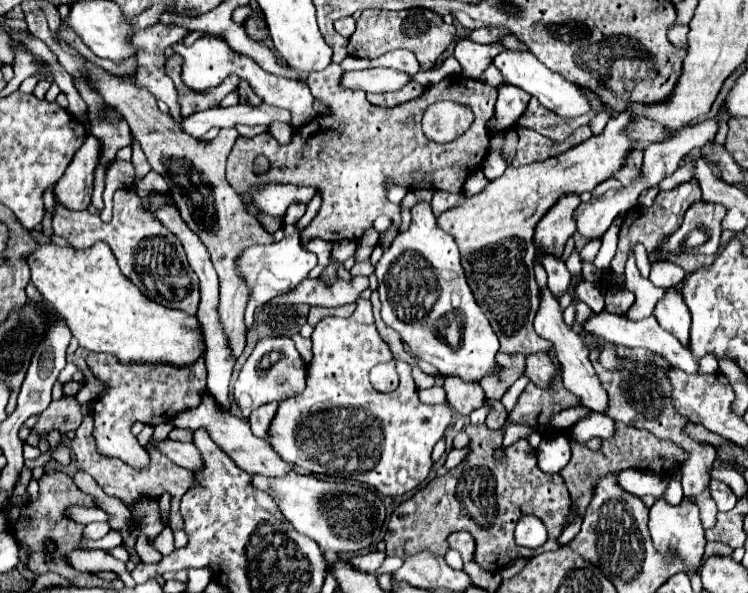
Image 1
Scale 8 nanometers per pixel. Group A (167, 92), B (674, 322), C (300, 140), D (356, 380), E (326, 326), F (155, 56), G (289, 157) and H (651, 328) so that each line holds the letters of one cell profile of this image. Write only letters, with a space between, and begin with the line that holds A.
A F
B
C G
D E
H

